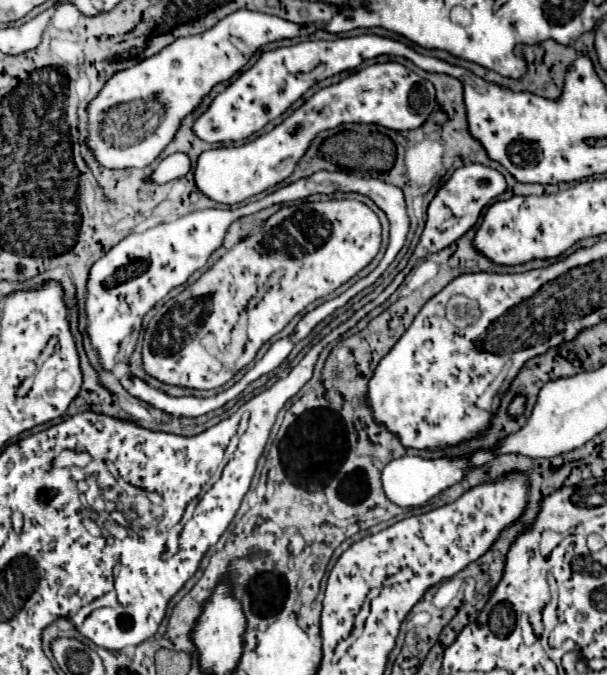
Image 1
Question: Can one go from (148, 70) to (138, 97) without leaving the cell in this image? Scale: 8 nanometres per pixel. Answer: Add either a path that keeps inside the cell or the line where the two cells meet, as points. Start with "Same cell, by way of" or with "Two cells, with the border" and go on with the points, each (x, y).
Same cell, by way of (155, 78)

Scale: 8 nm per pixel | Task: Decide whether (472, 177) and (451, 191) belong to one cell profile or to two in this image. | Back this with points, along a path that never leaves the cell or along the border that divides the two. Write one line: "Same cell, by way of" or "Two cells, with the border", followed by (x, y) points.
Same cell, by way of (463, 185)

